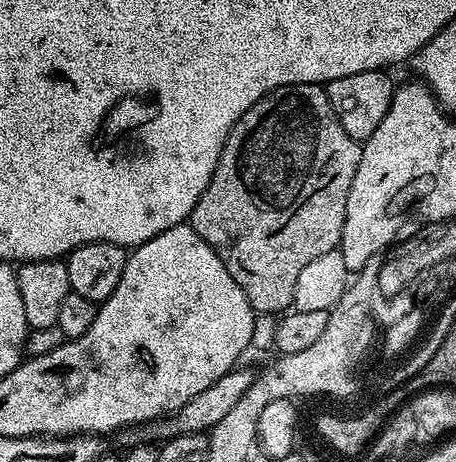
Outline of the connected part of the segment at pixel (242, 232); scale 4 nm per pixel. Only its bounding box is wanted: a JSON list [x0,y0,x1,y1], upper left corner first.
[188,84,361,316]

